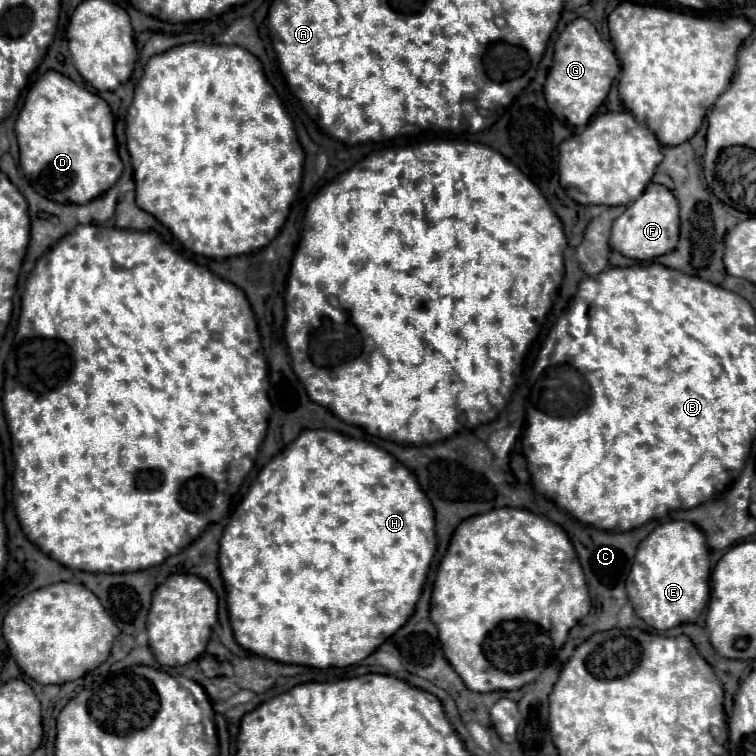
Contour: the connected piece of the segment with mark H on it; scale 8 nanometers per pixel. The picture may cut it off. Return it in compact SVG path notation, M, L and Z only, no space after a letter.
M304 430L260 470L254 486L234 510L230 524L224 528L220 540L220 574L228 588L228 612L234 638L242 648L284 664L302 664L312 668L344 668L356 664L382 644L382 634L392 636L412 616L434 552L434 510L406 468L402 468L382 448L368 444L366 440L348 438L334 430Z

